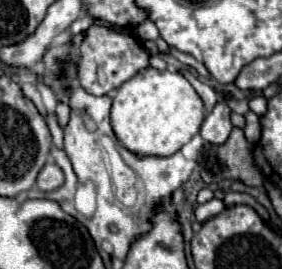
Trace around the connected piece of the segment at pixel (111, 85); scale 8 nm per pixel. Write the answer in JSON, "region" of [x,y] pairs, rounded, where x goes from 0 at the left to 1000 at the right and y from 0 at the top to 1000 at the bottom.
{"region":[[[316,100],[301,115],[301,145],[287,152],[287,242],[280,294],[287,323],[323,353],[379,353],[450,294],[465,294],[486,264],[528,249],[528,204],[507,190],[500,160],[472,130],[408,123],[372,100]]]}

